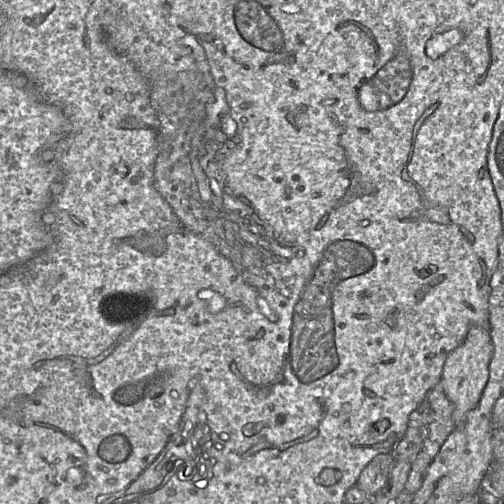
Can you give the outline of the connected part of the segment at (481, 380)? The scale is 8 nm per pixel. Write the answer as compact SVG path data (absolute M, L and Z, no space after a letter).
M472 326L460 346L451 351L445 361L441 383L448 399L453 404L454 427L462 426L468 412L480 401L489 379L489 365L493 356L493 344L488 326Z

